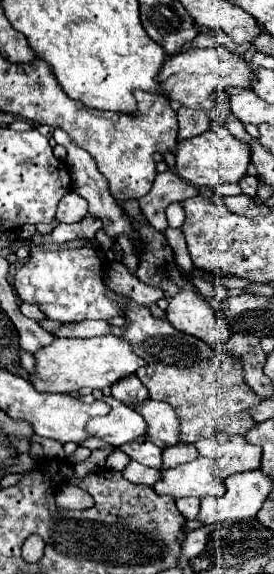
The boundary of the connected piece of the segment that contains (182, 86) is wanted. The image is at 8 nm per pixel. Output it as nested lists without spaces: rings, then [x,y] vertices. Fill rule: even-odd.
[[[209,47],[209,49],[191,49],[185,53],[177,53],[169,57],[163,63],[163,69],[159,71],[159,83],[161,91],[167,95],[169,101],[177,101],[183,107],[189,109],[203,109],[211,111],[215,107],[215,101],[211,99],[213,93],[229,89],[229,87],[251,87],[253,69],[249,63],[231,53],[225,47]]]

